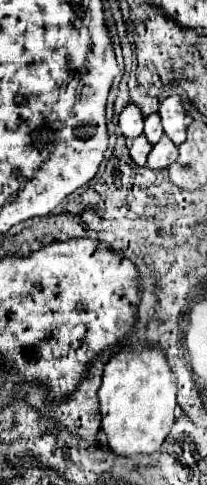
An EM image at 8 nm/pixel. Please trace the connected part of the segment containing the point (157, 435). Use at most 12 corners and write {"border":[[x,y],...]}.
{"border":[[157,346],[121,348],[99,388],[119,456],[157,452],[177,380]]}

